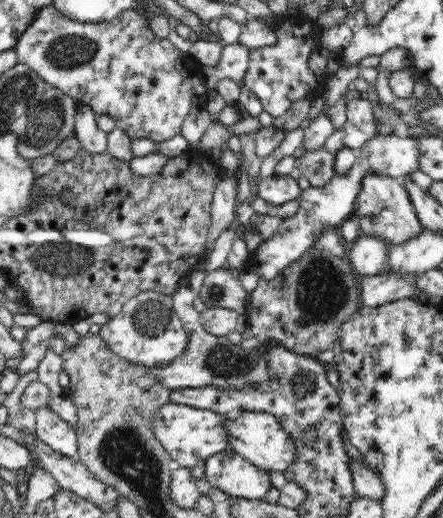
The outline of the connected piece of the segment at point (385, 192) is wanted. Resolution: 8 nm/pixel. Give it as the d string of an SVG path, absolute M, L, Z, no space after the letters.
M367 171L361 177L360 189L354 204L354 217L359 219L362 234L381 235L391 245L409 240L418 235L423 228L414 213L407 191L403 188L402 177L391 177Z

